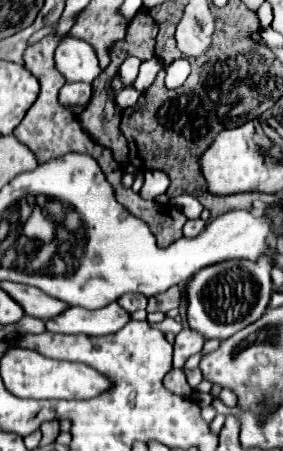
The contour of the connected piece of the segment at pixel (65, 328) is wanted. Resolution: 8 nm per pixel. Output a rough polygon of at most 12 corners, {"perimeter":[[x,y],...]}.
{"perimeter":[[115,304],[95,312],[69,306],[49,332],[113,334],[129,322]]}

